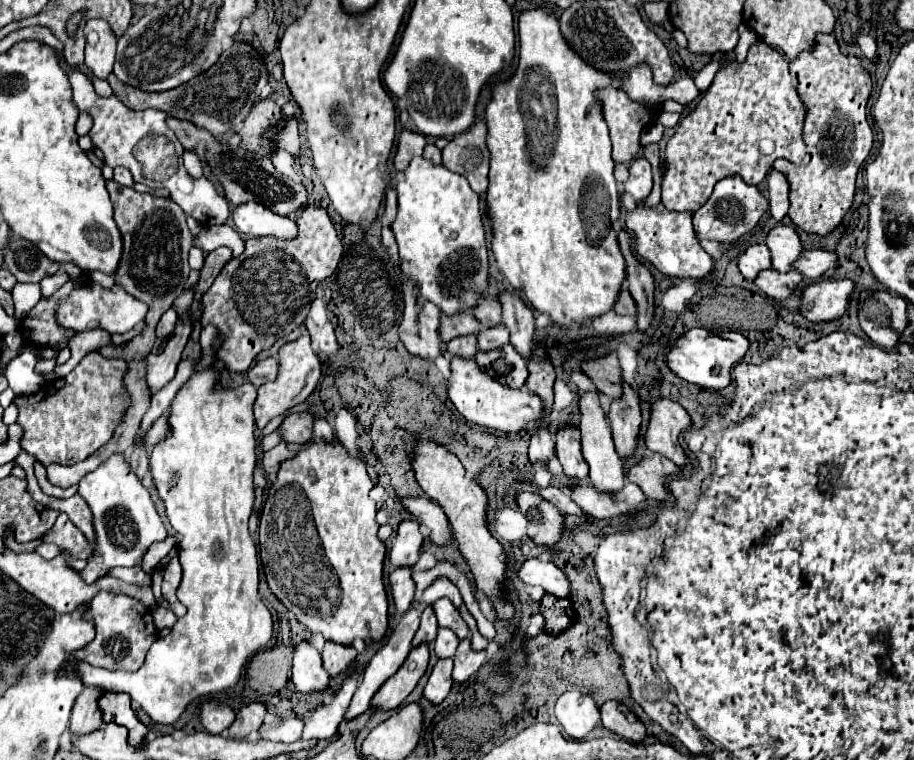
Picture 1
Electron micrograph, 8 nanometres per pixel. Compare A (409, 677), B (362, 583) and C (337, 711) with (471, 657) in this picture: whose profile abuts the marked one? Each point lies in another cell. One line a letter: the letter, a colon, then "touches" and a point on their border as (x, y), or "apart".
A: apart
B: apart
C: apart

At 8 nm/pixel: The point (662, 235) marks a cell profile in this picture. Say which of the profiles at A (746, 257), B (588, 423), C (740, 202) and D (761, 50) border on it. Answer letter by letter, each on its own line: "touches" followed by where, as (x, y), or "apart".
A: apart
B: apart
C: touches (693, 227)
D: touches (674, 210)

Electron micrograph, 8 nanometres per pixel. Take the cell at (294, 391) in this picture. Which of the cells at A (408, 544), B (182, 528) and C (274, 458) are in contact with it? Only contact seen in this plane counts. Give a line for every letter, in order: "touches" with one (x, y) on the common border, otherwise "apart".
A: apart
B: touches (253, 410)
C: apart

